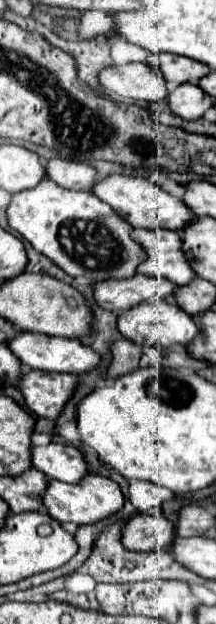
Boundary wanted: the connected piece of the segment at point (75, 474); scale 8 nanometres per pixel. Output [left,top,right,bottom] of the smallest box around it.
[31,443,87,483]

